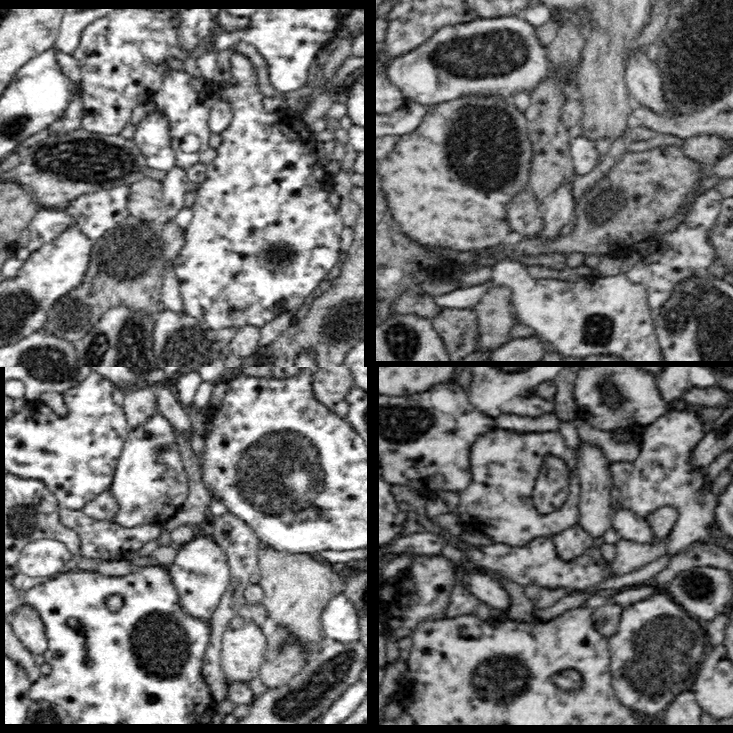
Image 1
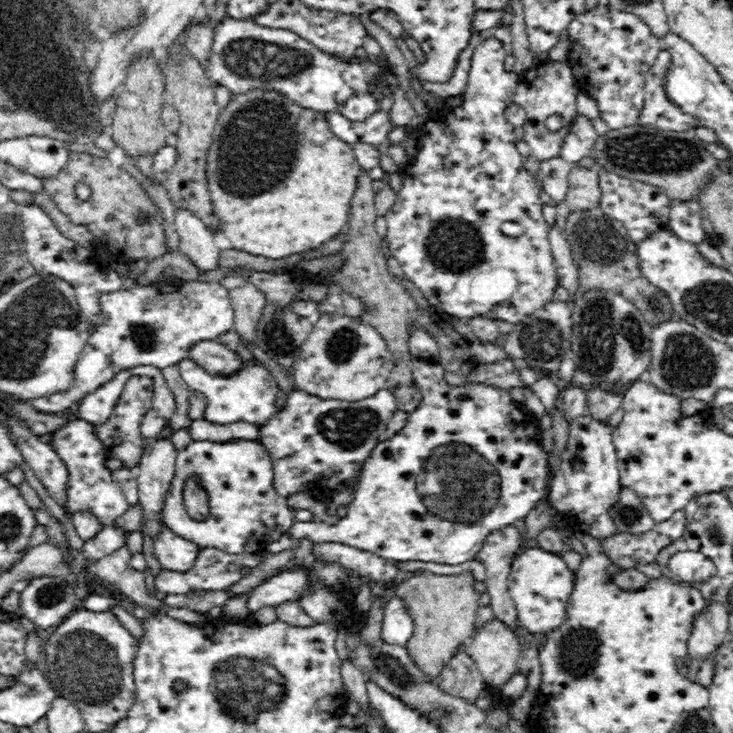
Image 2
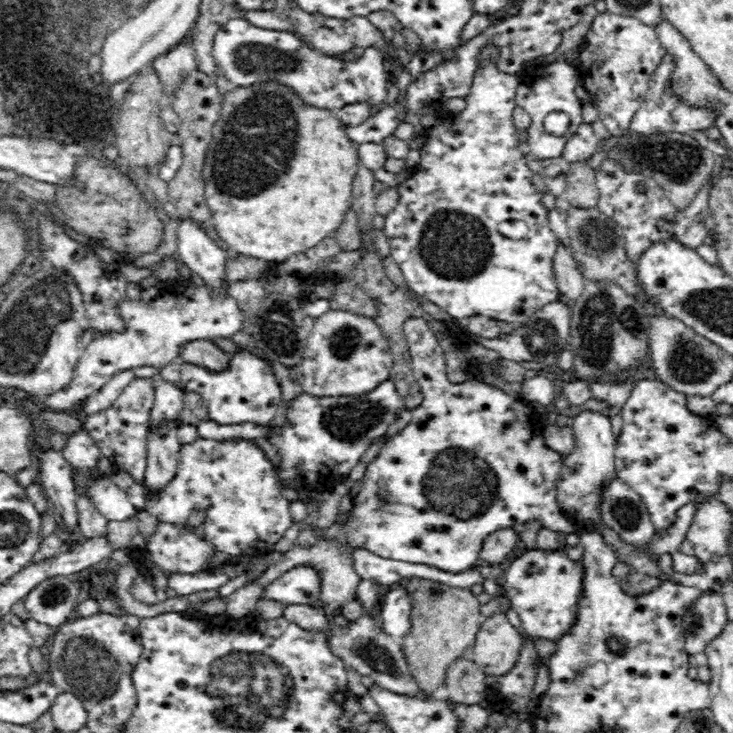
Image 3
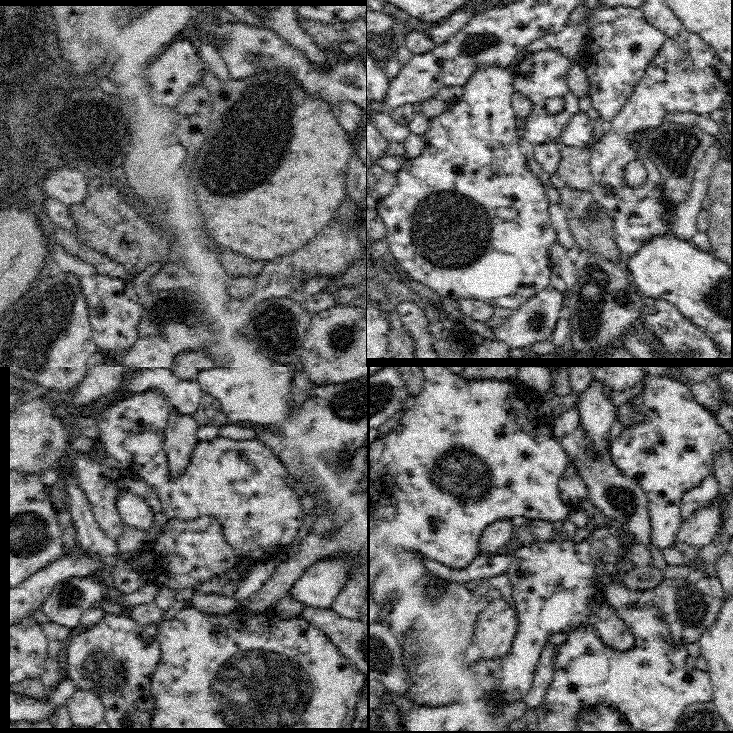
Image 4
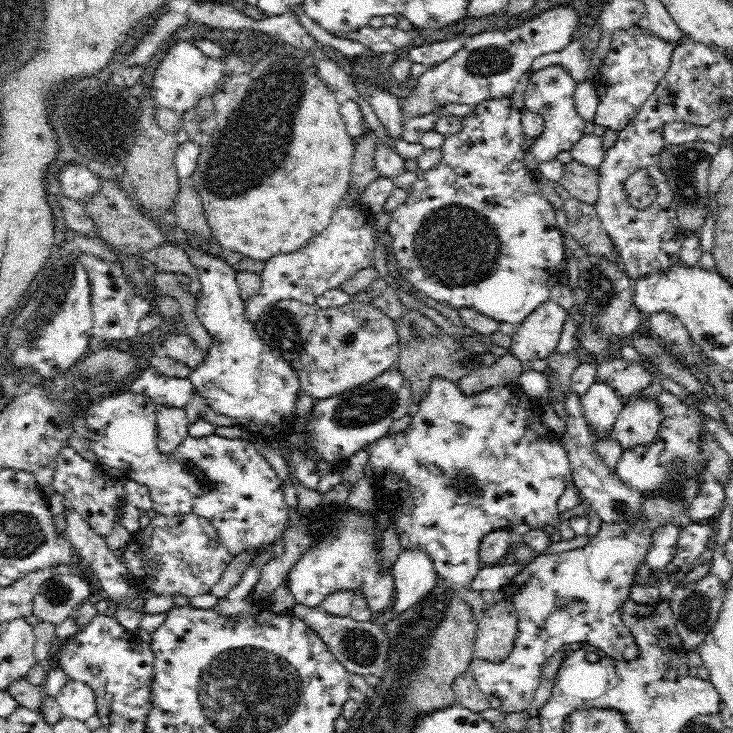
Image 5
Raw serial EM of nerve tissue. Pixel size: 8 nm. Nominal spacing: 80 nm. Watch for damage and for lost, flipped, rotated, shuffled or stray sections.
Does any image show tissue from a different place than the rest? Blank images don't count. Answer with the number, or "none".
none

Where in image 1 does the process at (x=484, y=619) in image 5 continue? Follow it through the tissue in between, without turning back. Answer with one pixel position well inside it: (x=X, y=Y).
(x=242, y=646)

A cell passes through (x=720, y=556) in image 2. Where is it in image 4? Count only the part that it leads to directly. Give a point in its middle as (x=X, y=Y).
(x=702, y=528)

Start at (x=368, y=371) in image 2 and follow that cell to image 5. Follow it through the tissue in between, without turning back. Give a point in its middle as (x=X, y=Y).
(x=351, y=345)

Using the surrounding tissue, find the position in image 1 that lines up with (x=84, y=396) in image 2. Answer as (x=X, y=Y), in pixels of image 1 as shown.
(x=660, y=387)

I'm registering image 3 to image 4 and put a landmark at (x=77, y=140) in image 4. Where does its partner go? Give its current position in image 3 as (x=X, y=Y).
(x=75, y=127)

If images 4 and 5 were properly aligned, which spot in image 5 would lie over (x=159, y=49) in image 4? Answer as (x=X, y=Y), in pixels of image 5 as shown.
(x=164, y=50)

